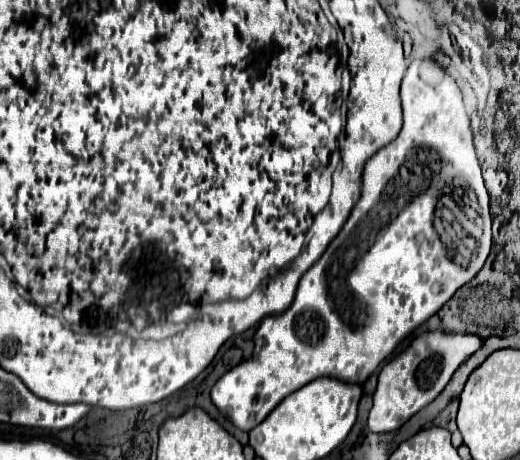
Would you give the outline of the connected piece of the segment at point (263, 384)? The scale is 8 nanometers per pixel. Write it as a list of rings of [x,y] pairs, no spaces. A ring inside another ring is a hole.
[[[424,58],[424,60],[414,60],[408,70],[406,70],[406,76],[402,80],[402,110],[404,110],[404,126],[398,134],[398,138],[394,142],[390,142],[388,146],[384,146],[378,154],[374,154],[368,162],[366,162],[366,168],[364,168],[364,176],[362,176],[362,196],[358,200],[358,204],[354,206],[350,218],[346,220],[344,228],[338,232],[338,236],[330,242],[330,246],[326,248],[326,252],[320,256],[320,260],[300,278],[300,284],[298,284],[298,290],[296,290],[296,298],[292,302],[292,306],[282,312],[282,314],[276,314],[276,316],[268,316],[264,318],[256,334],[254,334],[254,356],[246,362],[240,362],[236,368],[232,368],[230,372],[226,372],[214,386],[212,386],[212,402],[216,404],[216,408],[232,420],[234,426],[238,426],[240,430],[248,432],[252,430],[254,426],[258,426],[288,394],[296,392],[298,388],[306,386],[308,382],[320,378],[320,376],[332,376],[332,378],[338,378],[338,380],[344,380],[344,382],[354,382],[354,384],[364,384],[366,378],[378,368],[380,362],[384,362],[392,350],[406,338],[414,332],[414,328],[418,328],[422,322],[426,322],[430,316],[434,316],[450,298],[452,294],[464,286],[466,282],[470,282],[476,272],[484,266],[488,254],[490,254],[490,244],[492,244],[492,222],[490,222],[490,210],[488,210],[488,192],[484,188],[484,180],[482,180],[482,174],[480,174],[480,164],[478,164],[478,158],[476,158],[476,152],[474,152],[474,144],[472,144],[472,128],[470,128],[470,120],[466,116],[466,110],[464,110],[464,102],[462,102],[462,94],[460,94],[460,88],[456,86],[456,82],[448,76],[448,72],[438,64],[434,62],[432,58]],[[452,178],[464,178],[472,190],[476,192],[478,196],[478,202],[480,202],[480,208],[482,208],[482,236],[480,236],[480,242],[478,242],[478,254],[476,258],[470,262],[474,266],[460,266],[460,264],[454,264],[448,254],[446,254],[446,248],[438,236],[438,232],[434,230],[432,226],[432,218],[434,218],[434,208],[436,208],[436,202],[438,202],[438,192],[440,188],[452,180]]]

